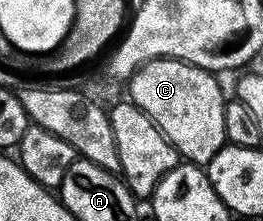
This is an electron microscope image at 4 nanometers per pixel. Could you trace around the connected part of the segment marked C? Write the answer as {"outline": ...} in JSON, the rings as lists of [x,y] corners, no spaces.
{"outline":[[[166,58],[149,60],[127,80],[128,99],[139,111],[147,114],[147,118],[151,118],[154,126],[169,139],[170,144],[188,163],[205,166],[227,144],[223,130],[223,110],[227,96],[226,93],[221,93],[221,84],[217,80],[219,79],[214,73],[185,61]]]}

